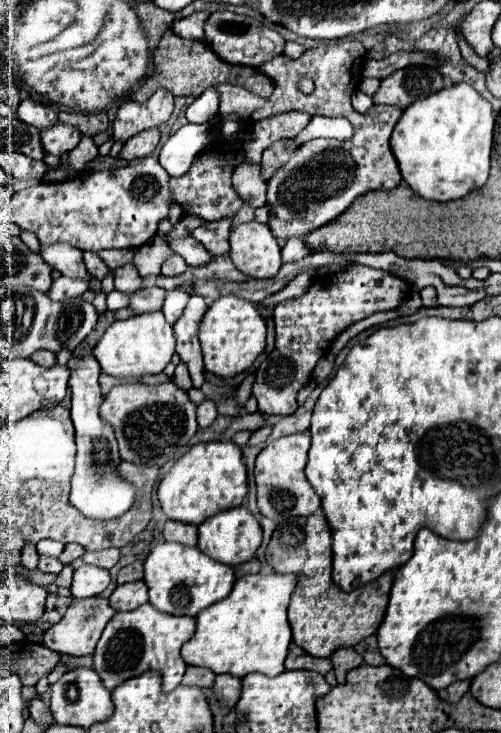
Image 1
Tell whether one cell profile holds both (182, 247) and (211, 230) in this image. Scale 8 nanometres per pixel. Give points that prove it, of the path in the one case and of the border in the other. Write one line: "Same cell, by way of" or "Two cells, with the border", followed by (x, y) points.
Two cells, with the border (191, 235), (194, 239), (200, 241), (200, 243), (204, 245), (205, 250), (208, 250), (209, 254), (212, 254), (213, 256)

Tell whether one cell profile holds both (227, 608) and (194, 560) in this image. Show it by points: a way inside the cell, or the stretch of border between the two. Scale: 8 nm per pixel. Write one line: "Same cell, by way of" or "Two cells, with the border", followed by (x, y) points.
Two cells, with the border (196, 618), (200, 611), (225, 599), (230, 594), (230, 591), (232, 591), (237, 578)

